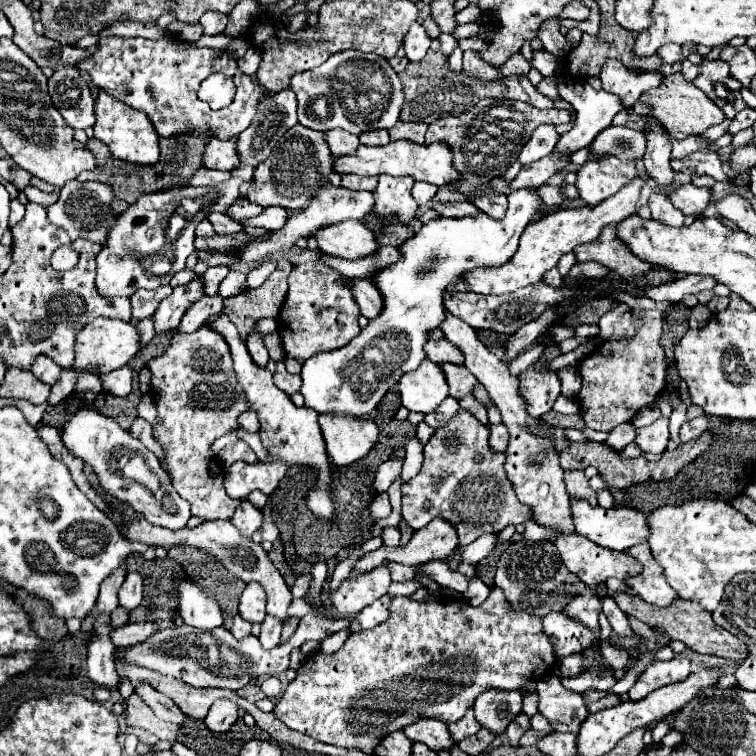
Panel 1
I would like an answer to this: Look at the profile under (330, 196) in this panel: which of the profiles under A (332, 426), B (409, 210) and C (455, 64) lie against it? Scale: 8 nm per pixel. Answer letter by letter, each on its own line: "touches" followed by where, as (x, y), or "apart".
A: apart
B: touches (373, 201)
C: apart

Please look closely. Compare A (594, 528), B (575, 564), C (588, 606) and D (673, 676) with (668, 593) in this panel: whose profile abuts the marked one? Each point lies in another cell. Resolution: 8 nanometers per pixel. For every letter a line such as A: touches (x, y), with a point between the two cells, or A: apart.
A: touches (635, 544)
B: touches (635, 560)
C: apart
D: apart

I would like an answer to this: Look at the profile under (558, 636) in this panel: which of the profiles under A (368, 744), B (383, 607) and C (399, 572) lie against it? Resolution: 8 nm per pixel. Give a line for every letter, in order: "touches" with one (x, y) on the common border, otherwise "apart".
A: touches (548, 639)
B: apart
C: apart

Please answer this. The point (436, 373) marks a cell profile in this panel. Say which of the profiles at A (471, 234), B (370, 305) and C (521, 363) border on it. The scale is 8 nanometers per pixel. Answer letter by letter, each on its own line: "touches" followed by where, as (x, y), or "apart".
A: touches (409, 371)
B: apart
C: apart

